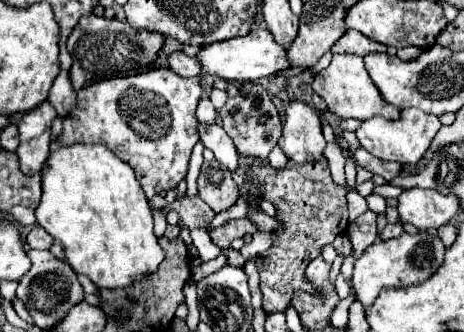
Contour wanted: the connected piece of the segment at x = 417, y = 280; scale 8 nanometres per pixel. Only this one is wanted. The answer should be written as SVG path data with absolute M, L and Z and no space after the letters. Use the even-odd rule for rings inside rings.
M417 232L417 234L401 234L399 238L393 240L377 240L371 244L355 262L353 278L351 278L351 288L355 290L355 298L369 308L375 298L379 296L379 290L383 288L403 288L403 286L415 286L423 284L427 278L431 278L437 270L437 260L429 262L427 254L427 240L433 240L427 232Z

